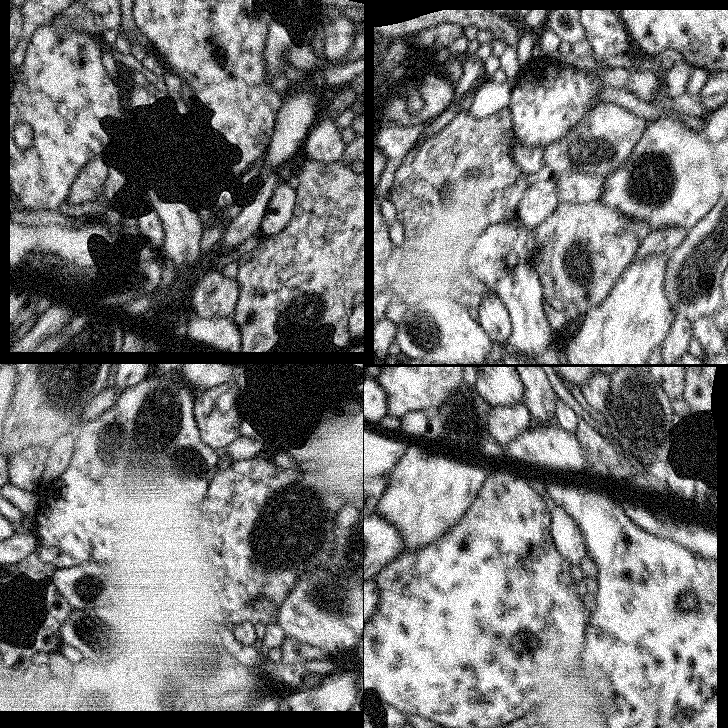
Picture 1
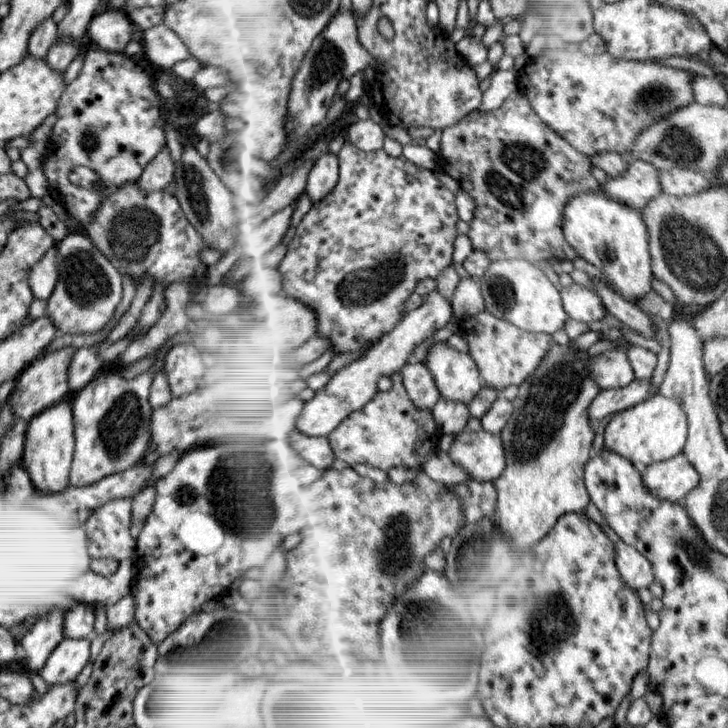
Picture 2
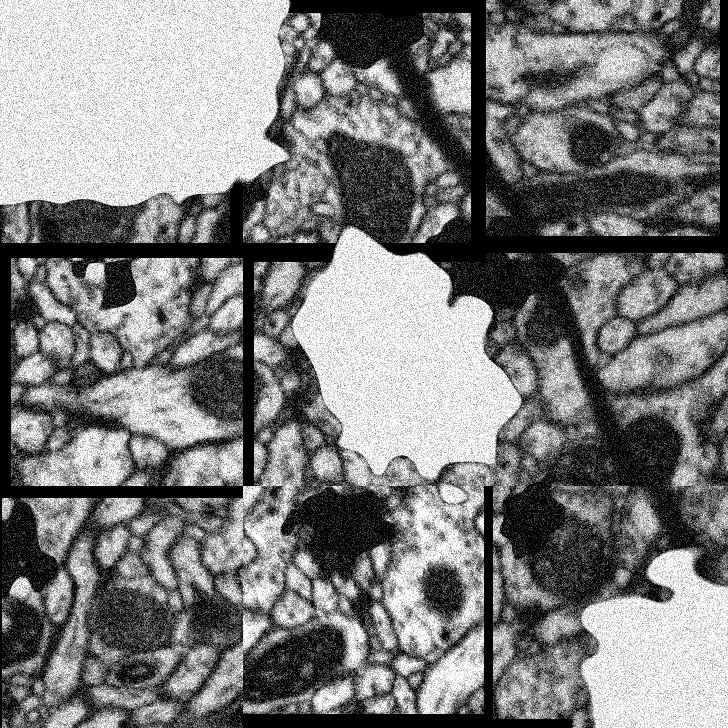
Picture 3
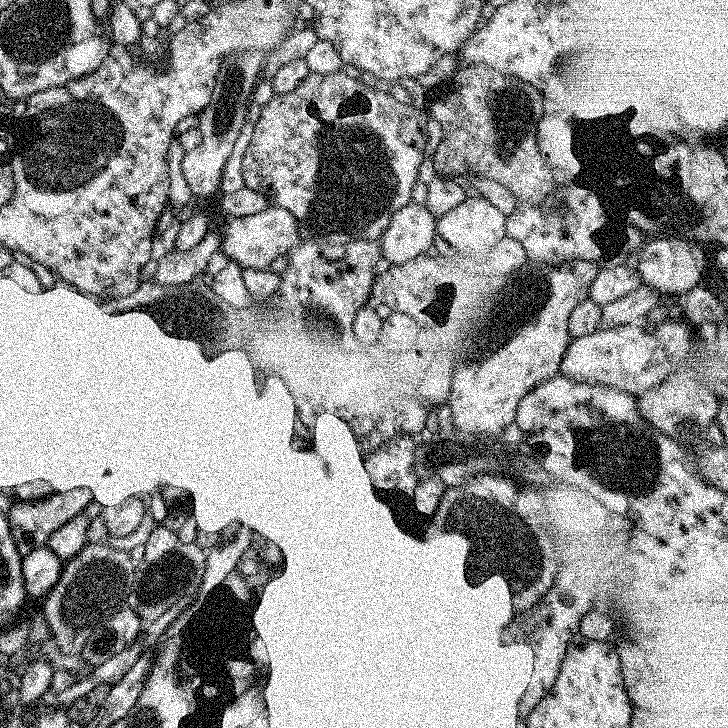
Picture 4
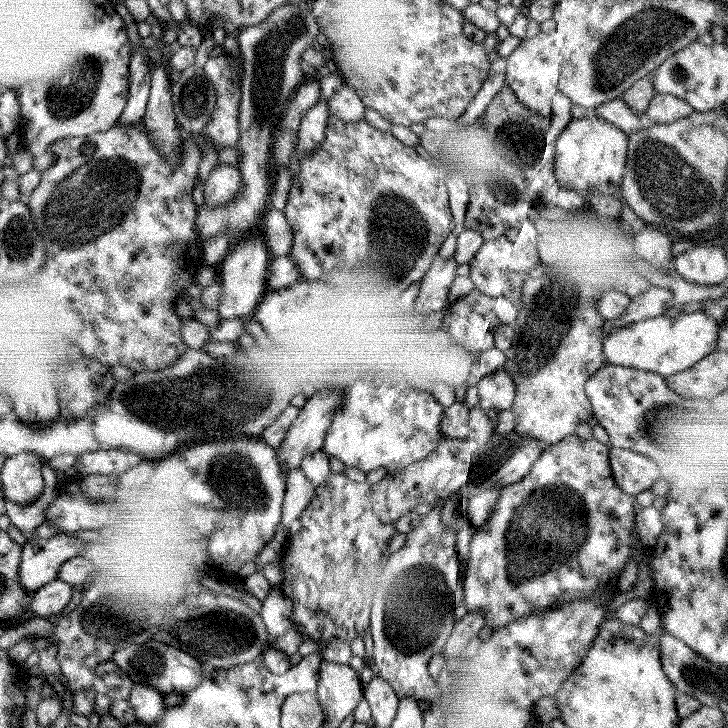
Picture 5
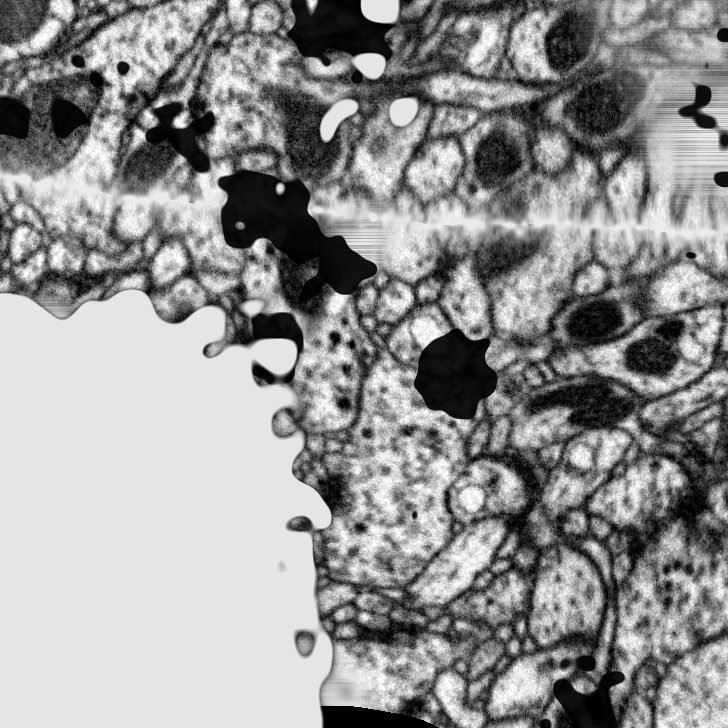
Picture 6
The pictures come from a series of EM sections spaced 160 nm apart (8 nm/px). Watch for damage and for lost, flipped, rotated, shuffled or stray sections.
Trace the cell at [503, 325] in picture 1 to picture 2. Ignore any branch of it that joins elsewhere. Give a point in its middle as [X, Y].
[581, 304]

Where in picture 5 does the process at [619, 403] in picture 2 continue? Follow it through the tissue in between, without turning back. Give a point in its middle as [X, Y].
[650, 305]

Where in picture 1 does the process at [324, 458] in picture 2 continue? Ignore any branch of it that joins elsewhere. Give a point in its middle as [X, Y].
[220, 426]

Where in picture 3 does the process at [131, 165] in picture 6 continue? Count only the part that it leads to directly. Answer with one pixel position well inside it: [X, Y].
[224, 231]

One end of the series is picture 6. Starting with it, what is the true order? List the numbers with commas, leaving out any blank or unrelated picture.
6, 3, 4, 5, 2, 1

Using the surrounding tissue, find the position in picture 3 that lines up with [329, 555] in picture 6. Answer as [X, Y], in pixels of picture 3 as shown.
[383, 614]

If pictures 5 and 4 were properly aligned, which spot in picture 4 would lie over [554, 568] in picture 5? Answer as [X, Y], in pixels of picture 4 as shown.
[520, 588]

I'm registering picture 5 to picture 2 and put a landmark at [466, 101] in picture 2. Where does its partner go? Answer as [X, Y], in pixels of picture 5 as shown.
[470, 84]

